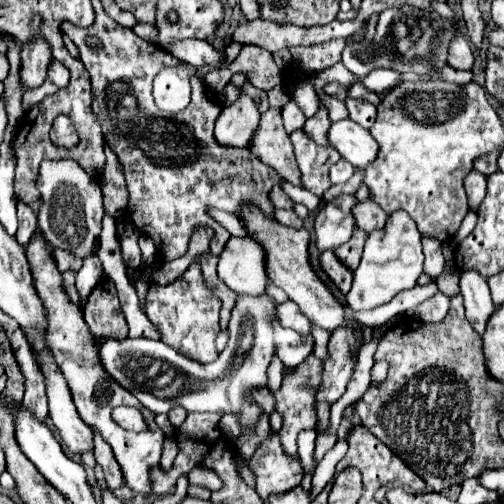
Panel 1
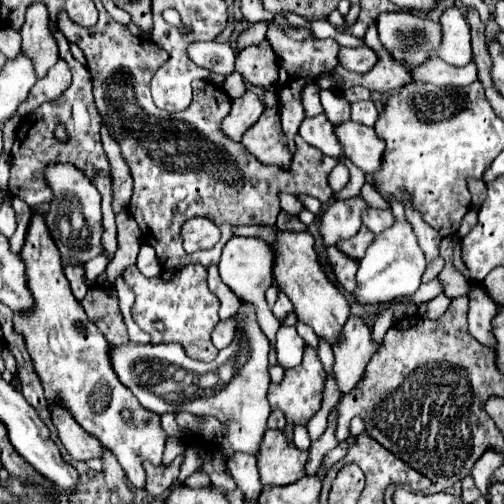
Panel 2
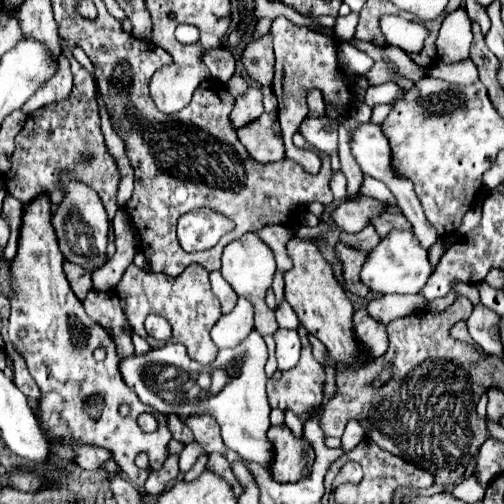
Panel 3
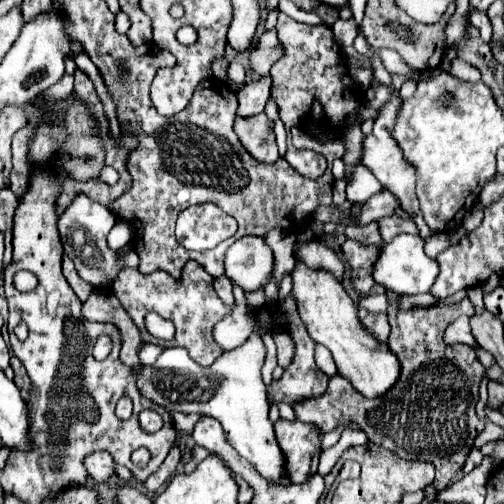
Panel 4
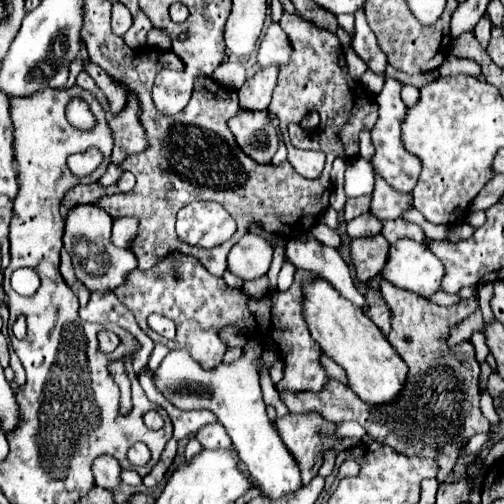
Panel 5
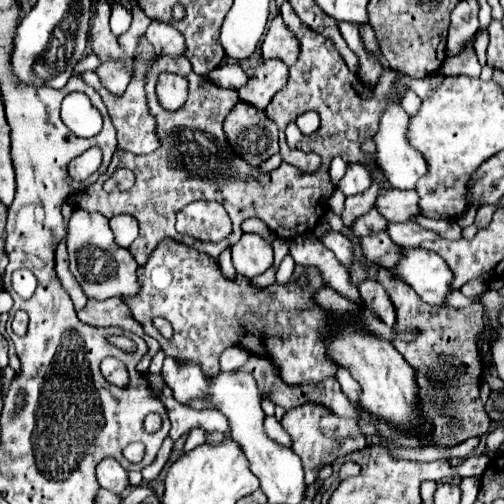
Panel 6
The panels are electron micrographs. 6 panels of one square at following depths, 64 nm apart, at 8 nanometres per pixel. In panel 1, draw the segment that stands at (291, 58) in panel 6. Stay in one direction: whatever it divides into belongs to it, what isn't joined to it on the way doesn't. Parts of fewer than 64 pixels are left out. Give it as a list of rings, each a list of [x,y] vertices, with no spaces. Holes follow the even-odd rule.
[[[244,44],[238,58],[230,64],[232,72],[248,72],[252,76],[252,86],[260,90],[270,90],[282,82],[280,68],[276,66],[272,54],[260,46]]]

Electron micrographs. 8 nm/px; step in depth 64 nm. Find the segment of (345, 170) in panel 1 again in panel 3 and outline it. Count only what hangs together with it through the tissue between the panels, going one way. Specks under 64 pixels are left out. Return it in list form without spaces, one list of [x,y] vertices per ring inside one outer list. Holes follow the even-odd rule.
[[[336,170],[332,174],[330,190],[332,190],[332,194],[334,194],[336,200],[344,200],[344,196],[346,196],[346,176],[342,174],[342,170]]]

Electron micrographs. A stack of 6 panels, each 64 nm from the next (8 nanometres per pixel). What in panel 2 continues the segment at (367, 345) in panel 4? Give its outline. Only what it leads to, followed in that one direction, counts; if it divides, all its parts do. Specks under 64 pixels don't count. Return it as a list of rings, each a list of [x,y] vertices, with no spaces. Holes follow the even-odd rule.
[[[278,230],[276,240],[272,244],[272,252],[274,252],[274,266],[272,266],[274,280],[278,288],[294,304],[296,316],[304,320],[304,324],[308,324],[318,336],[334,344],[336,336],[340,336],[340,328],[344,326],[344,320],[350,314],[350,304],[344,298],[344,294],[324,274],[314,250],[312,234],[306,230],[304,232]]]

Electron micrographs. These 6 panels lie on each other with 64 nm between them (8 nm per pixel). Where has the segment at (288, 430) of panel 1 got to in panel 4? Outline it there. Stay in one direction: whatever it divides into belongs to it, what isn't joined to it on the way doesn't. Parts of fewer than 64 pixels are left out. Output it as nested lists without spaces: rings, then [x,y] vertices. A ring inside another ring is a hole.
[[[292,296],[286,298],[286,304],[284,304],[286,312],[284,312],[284,318],[288,320],[288,332],[292,332],[292,338],[296,340],[296,360],[284,370],[282,378],[280,380],[274,380],[272,386],[268,388],[268,396],[270,396],[270,402],[272,404],[280,404],[280,402],[286,402],[290,406],[302,402],[302,400],[308,400],[308,398],[316,398],[316,396],[322,396],[328,388],[328,376],[318,370],[316,362],[314,362],[314,340],[308,336],[308,330],[304,328],[298,312],[296,312],[296,304],[292,300]]]

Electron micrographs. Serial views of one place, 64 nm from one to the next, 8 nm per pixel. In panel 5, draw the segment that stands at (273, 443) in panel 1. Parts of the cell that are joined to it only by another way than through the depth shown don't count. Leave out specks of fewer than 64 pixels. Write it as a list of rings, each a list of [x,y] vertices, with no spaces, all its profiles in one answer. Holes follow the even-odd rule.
[[[288,414],[288,416],[282,416],[282,418],[276,418],[276,428],[278,428],[278,434],[280,434],[284,446],[288,448],[288,452],[292,454],[292,458],[296,460],[296,464],[300,468],[302,484],[308,484],[308,480],[312,480],[312,476],[318,474],[318,460],[322,458],[322,452],[326,448],[338,448],[338,452],[342,452],[342,450],[348,450],[348,448],[360,444],[358,438],[334,440],[332,434],[336,430],[336,424],[328,424],[326,420],[320,420],[320,416],[316,416],[316,414],[310,414],[310,416]]]

